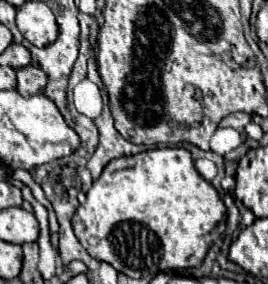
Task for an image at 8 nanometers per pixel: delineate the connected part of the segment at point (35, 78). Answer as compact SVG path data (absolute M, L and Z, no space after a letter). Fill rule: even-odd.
M36 64L24 66L24 68L16 70L16 72L18 72L18 86L16 86L16 90L24 98L40 94L44 90L44 86L48 84L48 76Z

